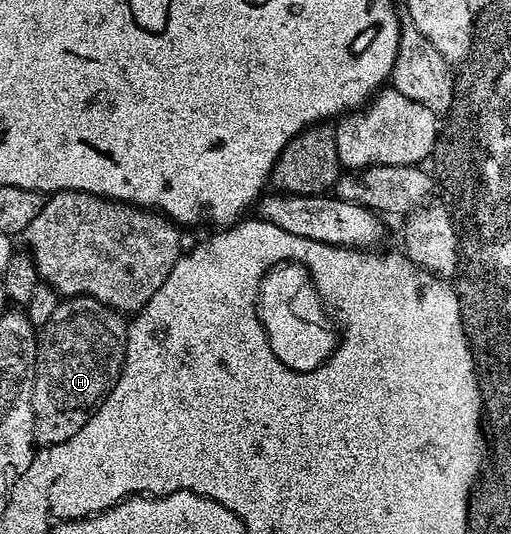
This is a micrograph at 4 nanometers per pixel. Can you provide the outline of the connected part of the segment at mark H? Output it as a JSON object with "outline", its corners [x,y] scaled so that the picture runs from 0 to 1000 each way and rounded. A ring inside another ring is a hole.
{"outline":[[[139,554],[112,567],[100,596],[76,614],[76,627],[70,631],[72,669],[61,730],[61,768],[68,790],[65,820],[74,833],[94,835],[131,828],[131,820],[155,813],[159,800],[205,751],[209,738],[237,704],[237,687],[245,684],[250,624],[247,594],[186,558]]]}

